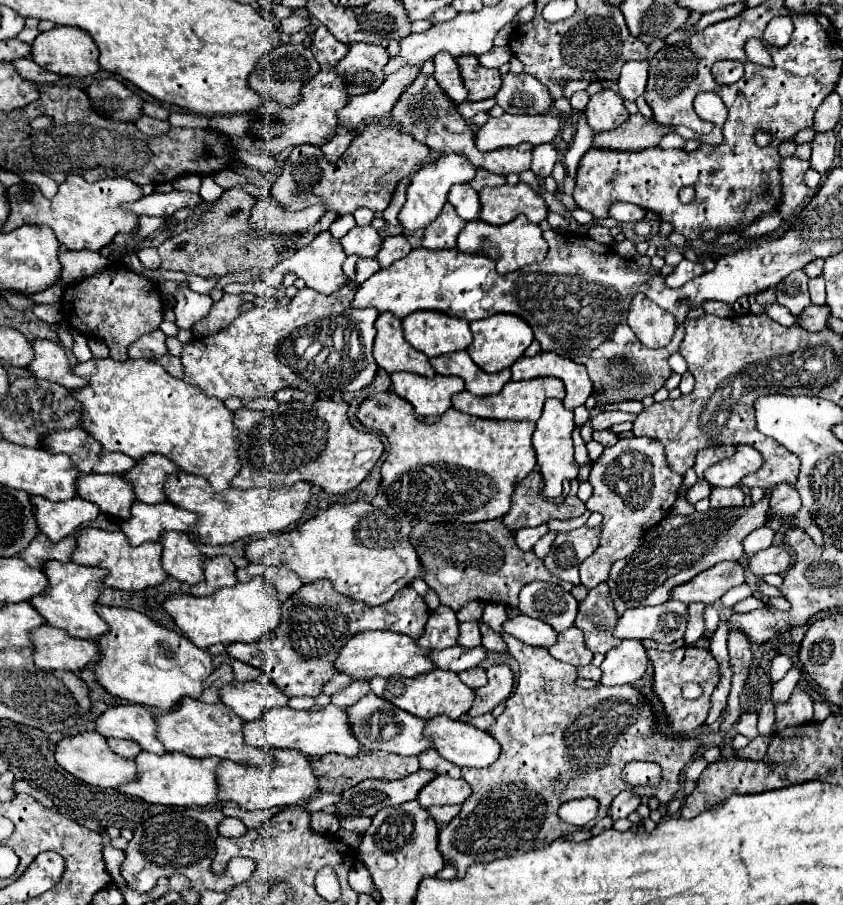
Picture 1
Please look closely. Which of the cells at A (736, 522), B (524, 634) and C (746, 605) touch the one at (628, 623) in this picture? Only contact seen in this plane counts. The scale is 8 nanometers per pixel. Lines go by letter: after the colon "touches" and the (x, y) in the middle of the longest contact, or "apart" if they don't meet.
A: touches (644, 606)
B: apart
C: apart

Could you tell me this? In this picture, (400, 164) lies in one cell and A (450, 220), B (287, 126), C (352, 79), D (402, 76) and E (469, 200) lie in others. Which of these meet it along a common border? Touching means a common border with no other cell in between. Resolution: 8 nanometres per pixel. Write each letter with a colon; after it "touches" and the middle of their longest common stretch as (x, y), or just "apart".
A: apart
B: touches (302, 144)
C: apart
D: touches (376, 119)
E: apart

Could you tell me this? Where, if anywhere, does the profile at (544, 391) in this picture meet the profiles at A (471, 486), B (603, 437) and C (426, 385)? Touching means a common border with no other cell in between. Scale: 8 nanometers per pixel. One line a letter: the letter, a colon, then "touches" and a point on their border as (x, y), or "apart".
A: touches (490, 418)
B: apart
C: touches (453, 395)

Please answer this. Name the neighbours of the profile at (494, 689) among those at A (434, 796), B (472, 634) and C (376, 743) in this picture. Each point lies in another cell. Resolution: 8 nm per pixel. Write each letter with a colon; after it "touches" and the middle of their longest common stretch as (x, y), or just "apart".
A: apart
B: apart
C: apart

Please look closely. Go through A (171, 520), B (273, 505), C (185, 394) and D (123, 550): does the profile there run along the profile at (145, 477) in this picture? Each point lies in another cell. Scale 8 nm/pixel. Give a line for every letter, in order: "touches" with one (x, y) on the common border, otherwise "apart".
A: touches (152, 503)
B: touches (165, 482)
C: touches (163, 455)
D: apart

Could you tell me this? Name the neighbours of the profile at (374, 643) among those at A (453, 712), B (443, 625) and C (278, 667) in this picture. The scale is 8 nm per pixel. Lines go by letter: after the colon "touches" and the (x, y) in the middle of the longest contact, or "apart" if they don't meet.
A: touches (402, 676)
B: touches (422, 647)
C: touches (366, 631)

